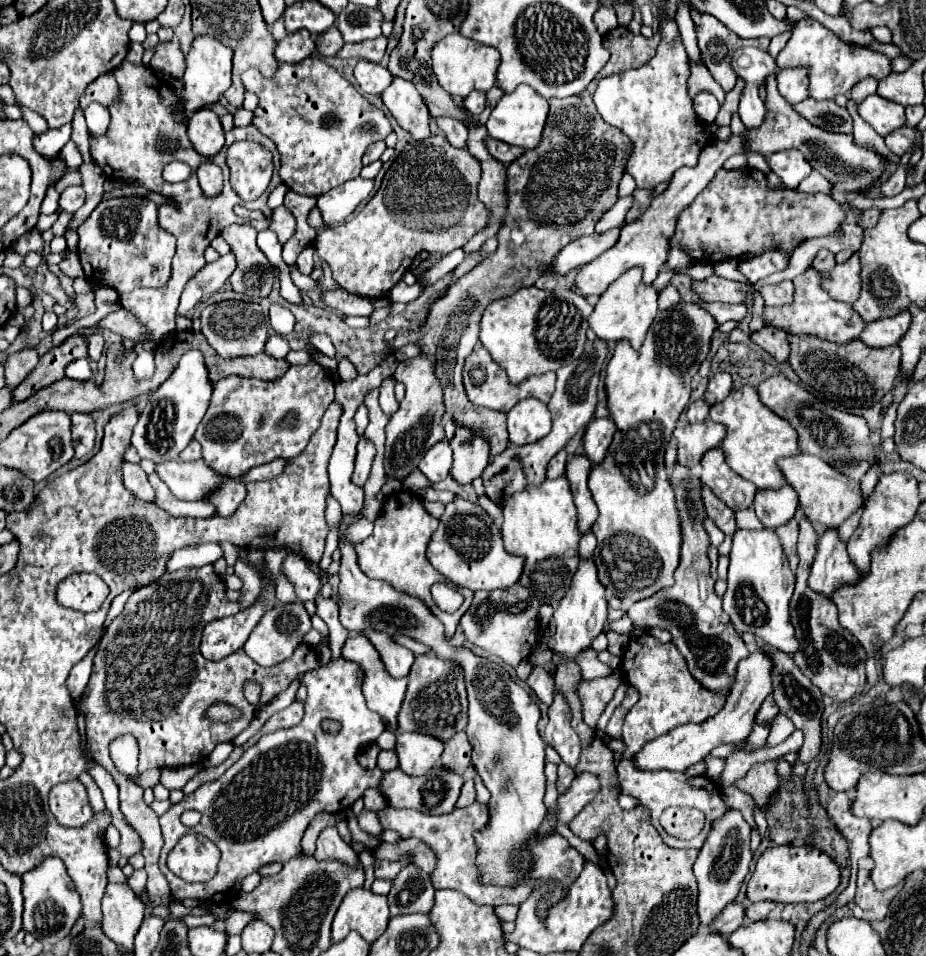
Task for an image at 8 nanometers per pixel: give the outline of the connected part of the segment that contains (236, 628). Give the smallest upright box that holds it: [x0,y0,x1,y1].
[200,586,276,660]

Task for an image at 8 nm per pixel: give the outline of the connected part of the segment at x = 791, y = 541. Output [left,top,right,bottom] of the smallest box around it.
[776,520,798,570]

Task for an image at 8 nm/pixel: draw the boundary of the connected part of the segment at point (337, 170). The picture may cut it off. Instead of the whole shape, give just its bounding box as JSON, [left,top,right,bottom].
[242,58,390,196]

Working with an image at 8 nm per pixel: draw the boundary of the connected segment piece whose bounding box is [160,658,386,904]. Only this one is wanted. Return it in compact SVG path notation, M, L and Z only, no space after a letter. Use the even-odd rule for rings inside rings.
M344 658L302 674L300 684L308 690L304 720L294 728L262 736L222 778L202 784L160 816L164 834L160 870L176 898L210 900L216 904L232 902L240 894L240 884L248 874L264 864L284 864L300 854L302 834L316 814L340 812L346 806L346 800L348 806L352 806L366 788L378 786L382 770L366 770L356 760L358 748L374 742L386 728L380 714L368 710L362 696L362 682L362 668ZM328 718L340 724L336 734L324 732L322 722ZM184 810L198 810L202 814L196 832L212 838L222 850L222 868L218 868L216 876L204 884L188 884L172 876L166 866L166 854L192 830L180 822Z

